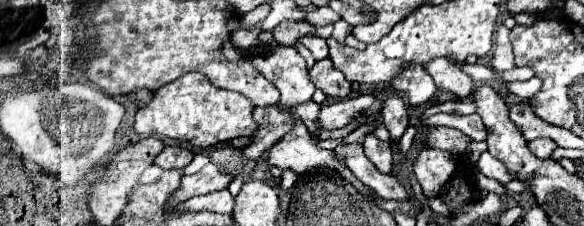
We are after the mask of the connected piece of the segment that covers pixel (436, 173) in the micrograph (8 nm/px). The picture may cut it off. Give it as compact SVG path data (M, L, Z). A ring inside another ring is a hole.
M419 149L415 159L415 177L427 199L439 197L441 189L455 175L459 165L457 155L439 149Z

